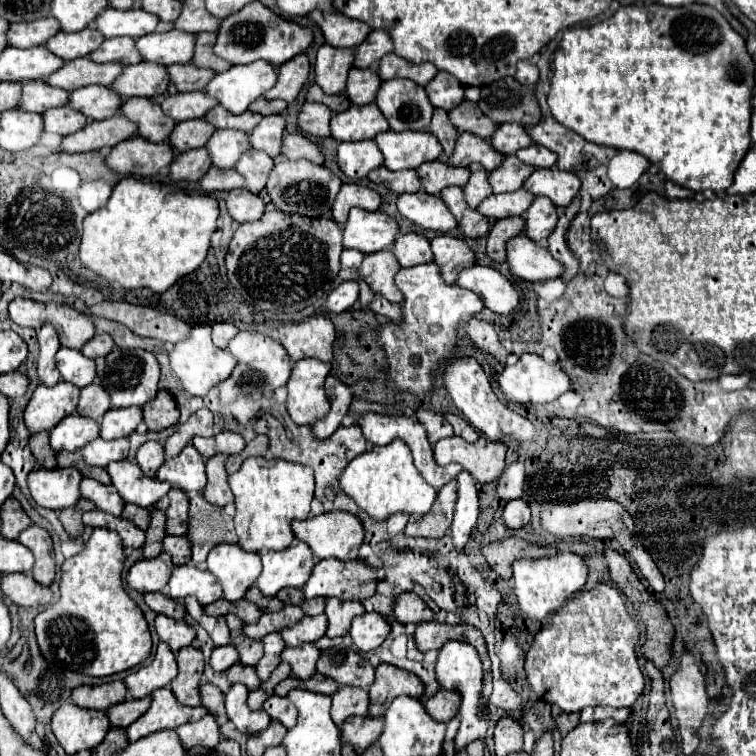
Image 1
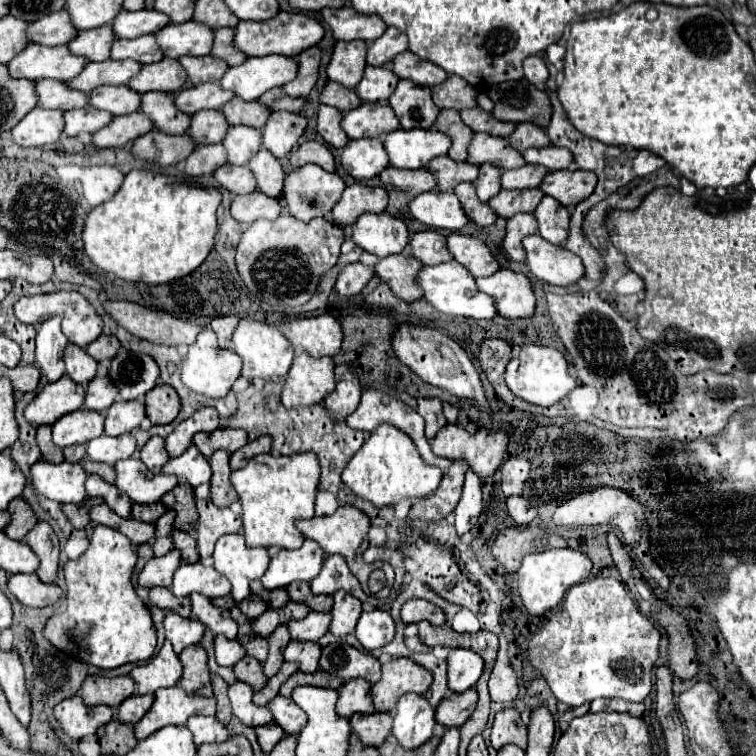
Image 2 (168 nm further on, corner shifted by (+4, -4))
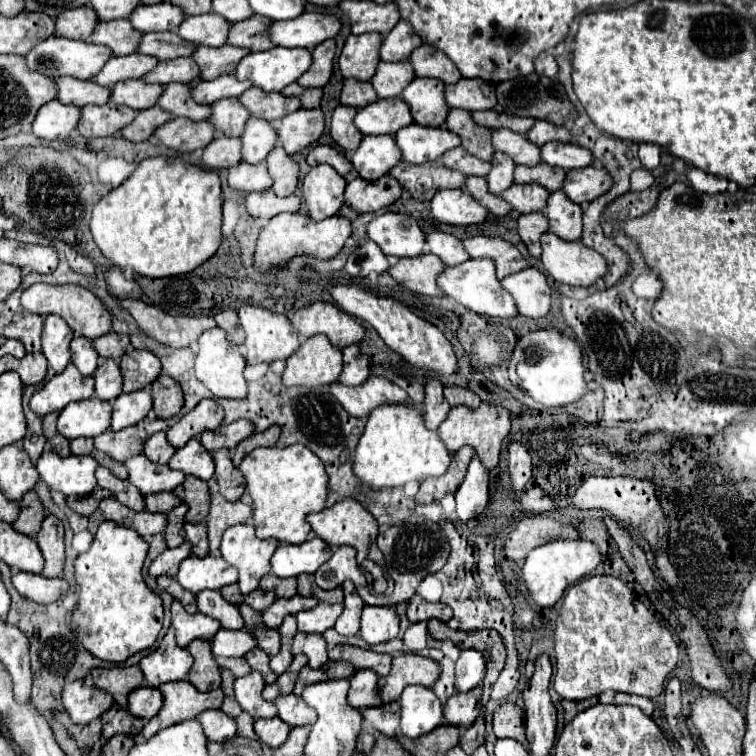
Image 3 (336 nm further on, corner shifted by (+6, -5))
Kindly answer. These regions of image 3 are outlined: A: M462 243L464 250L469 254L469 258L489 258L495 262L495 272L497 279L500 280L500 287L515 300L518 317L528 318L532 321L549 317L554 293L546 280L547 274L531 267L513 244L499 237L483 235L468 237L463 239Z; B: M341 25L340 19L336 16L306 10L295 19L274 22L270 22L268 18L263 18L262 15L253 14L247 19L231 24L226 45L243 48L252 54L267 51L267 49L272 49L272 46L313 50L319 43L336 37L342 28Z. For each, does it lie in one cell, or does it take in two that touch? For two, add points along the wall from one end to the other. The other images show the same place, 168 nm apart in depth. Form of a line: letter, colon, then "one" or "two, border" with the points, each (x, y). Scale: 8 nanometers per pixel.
A: two, border (530, 266), (512, 272), (500, 280)
B: two, border (270, 22), (267, 25), (264, 36), (272, 45)

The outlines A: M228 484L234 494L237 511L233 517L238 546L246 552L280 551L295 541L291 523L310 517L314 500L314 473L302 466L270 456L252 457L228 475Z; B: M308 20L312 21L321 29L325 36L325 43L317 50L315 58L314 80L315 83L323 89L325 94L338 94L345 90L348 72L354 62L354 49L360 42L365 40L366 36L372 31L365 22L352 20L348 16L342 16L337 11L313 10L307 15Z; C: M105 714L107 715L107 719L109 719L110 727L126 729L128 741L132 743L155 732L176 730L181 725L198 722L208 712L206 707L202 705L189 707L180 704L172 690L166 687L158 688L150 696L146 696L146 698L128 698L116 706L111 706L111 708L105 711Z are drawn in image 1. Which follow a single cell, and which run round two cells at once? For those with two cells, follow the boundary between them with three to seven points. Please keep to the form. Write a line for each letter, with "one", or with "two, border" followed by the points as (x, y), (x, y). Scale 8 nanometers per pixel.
A: one
B: two, border (325, 43), (334, 47), (350, 47), (353, 49)
C: two, border (150, 696), (149, 705), (146, 710), (126, 729)

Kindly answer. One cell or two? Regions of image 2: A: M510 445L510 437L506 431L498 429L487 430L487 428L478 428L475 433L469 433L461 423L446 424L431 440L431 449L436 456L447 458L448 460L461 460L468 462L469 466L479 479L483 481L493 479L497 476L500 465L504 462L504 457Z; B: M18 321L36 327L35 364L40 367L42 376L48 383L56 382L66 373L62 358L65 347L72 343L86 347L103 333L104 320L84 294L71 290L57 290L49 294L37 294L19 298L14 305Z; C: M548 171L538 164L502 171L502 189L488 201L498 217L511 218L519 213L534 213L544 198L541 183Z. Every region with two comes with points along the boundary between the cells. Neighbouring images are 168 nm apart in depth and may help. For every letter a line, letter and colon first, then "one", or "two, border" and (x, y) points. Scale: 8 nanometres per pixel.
A: one
B: two, border (36, 327), (49, 316), (59, 315), (61, 317), (61, 331), (69, 342)
C: two, border (539, 187), (520, 189), (502, 189)

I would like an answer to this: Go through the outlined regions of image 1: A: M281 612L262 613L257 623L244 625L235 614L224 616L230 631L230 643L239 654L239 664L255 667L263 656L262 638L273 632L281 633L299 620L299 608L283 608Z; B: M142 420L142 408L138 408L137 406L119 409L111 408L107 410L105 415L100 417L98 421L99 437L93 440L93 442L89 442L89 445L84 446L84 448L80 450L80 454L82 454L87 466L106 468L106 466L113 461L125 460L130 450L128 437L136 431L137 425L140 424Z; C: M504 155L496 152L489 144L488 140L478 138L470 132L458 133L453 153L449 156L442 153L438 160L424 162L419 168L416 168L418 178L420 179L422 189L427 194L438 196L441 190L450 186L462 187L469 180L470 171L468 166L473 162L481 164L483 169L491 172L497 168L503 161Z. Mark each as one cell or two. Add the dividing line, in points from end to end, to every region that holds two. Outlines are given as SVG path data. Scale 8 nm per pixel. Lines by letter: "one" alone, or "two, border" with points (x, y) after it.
A: two, border (244, 625), (243, 632), (249, 638), (261, 641)
B: two, border (99, 437), (107, 440), (120, 437), (127, 438)
C: two, border (438, 160), (451, 165), (467, 167)

